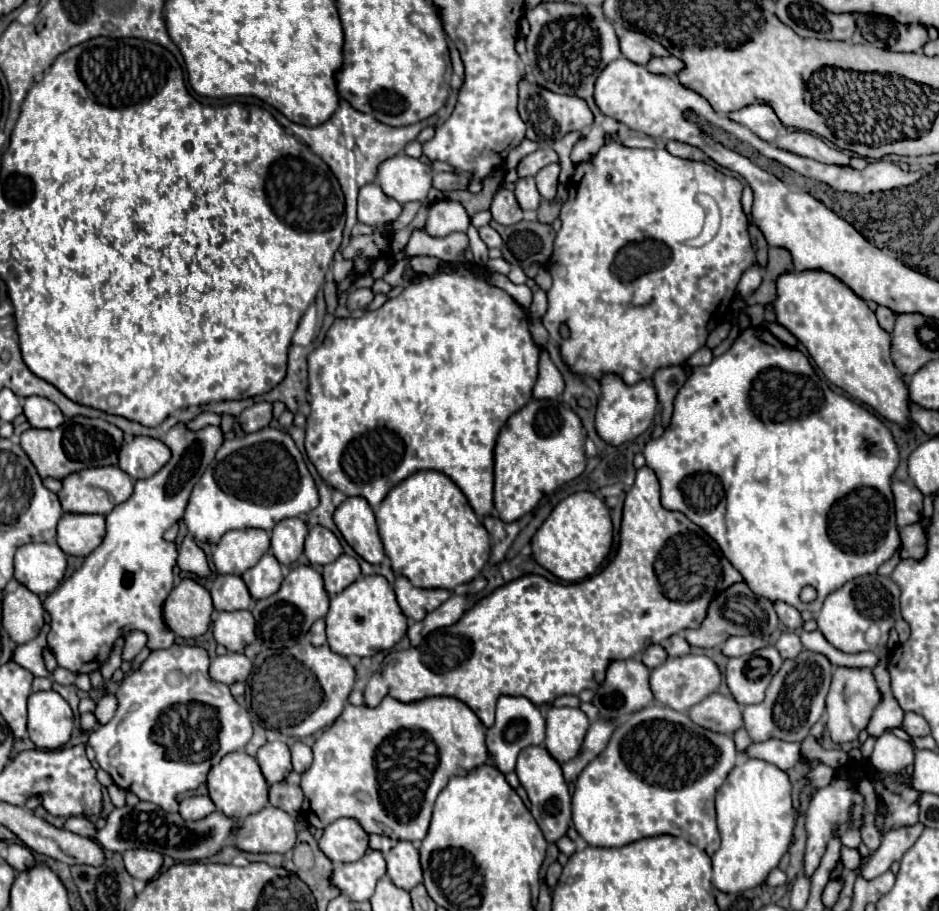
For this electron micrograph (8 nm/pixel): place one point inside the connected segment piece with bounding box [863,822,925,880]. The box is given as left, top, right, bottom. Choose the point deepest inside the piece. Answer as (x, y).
(895, 843)

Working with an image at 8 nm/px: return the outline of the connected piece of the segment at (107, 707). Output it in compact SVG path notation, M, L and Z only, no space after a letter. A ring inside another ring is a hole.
M105 694L105 696L99 700L97 708L95 708L95 718L97 718L97 722L99 722L99 724L107 724L109 720L113 718L115 708L117 708L115 696L113 696L113 694Z

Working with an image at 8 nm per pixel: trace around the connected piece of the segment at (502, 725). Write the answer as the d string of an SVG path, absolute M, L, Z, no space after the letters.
M501 696L499 702L497 702L495 724L487 730L485 738L487 738L487 748L489 748L491 756L493 756L495 768L501 770L503 774L513 772L517 756L519 756L519 752L523 748L543 744L543 738L545 738L543 714L541 714L541 710L533 702L529 702L523 696Z

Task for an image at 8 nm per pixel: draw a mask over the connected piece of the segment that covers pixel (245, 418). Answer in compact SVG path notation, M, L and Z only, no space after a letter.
M259 402L259 404L253 404L249 408L245 408L239 416L237 416L241 428L245 434L251 434L251 432L259 432L261 428L269 426L271 422L271 404L267 402Z

